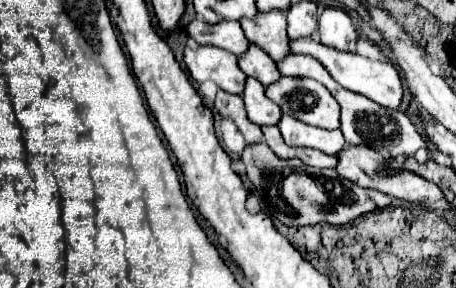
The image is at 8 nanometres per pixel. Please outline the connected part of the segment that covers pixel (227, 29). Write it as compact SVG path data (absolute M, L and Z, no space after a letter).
M192 20L186 26L186 30L188 30L188 36L194 38L200 46L216 46L236 56L242 56L250 44L238 22L206 24L202 20Z

